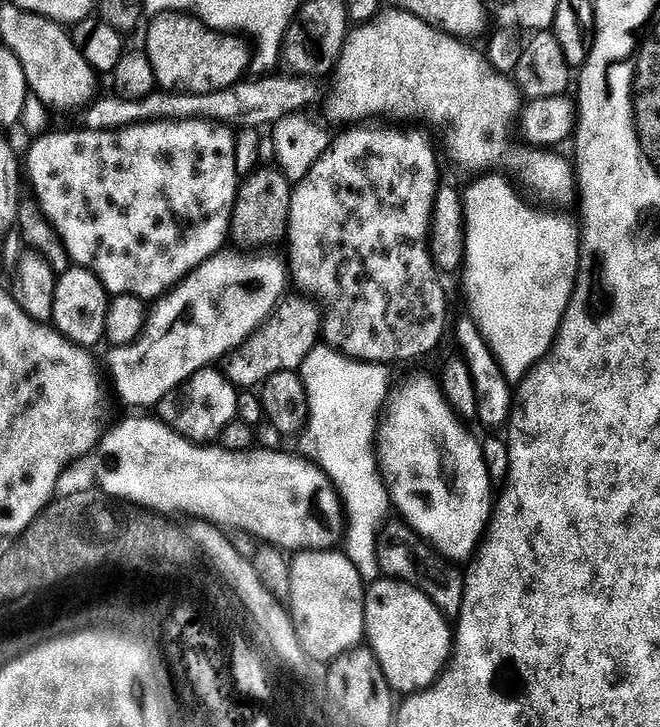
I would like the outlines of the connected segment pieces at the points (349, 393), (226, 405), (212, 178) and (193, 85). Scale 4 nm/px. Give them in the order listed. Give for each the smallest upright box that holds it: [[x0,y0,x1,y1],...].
[[299,346,391,582],[158,371,238,442],[28,120,238,302],[146,12,250,96]]

